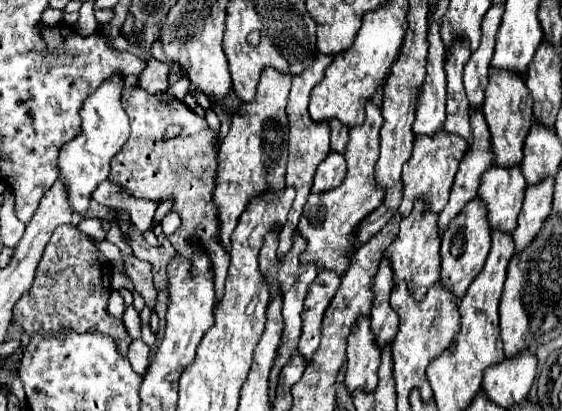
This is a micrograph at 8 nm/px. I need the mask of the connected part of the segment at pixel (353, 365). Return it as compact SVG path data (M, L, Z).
M359 319L357 329L347 339L347 365L345 365L345 387L349 393L361 389L361 391L375 391L379 377L377 369L381 363L381 353L377 351L377 345L373 345L373 333L369 331L369 319Z

